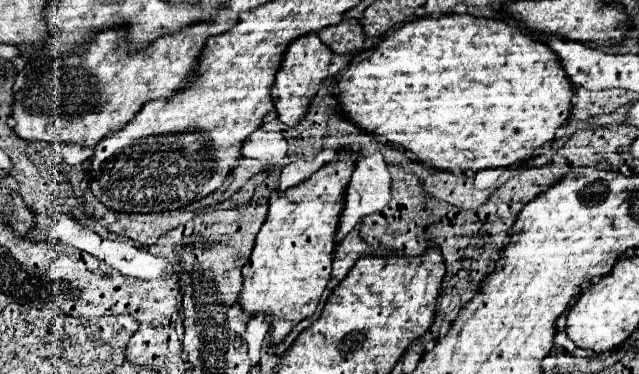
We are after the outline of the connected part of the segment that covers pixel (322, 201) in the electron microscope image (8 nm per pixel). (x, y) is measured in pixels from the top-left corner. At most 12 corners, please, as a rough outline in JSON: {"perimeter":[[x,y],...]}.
{"perimeter":[[356,155],[274,191],[240,307],[270,341],[318,307]]}

